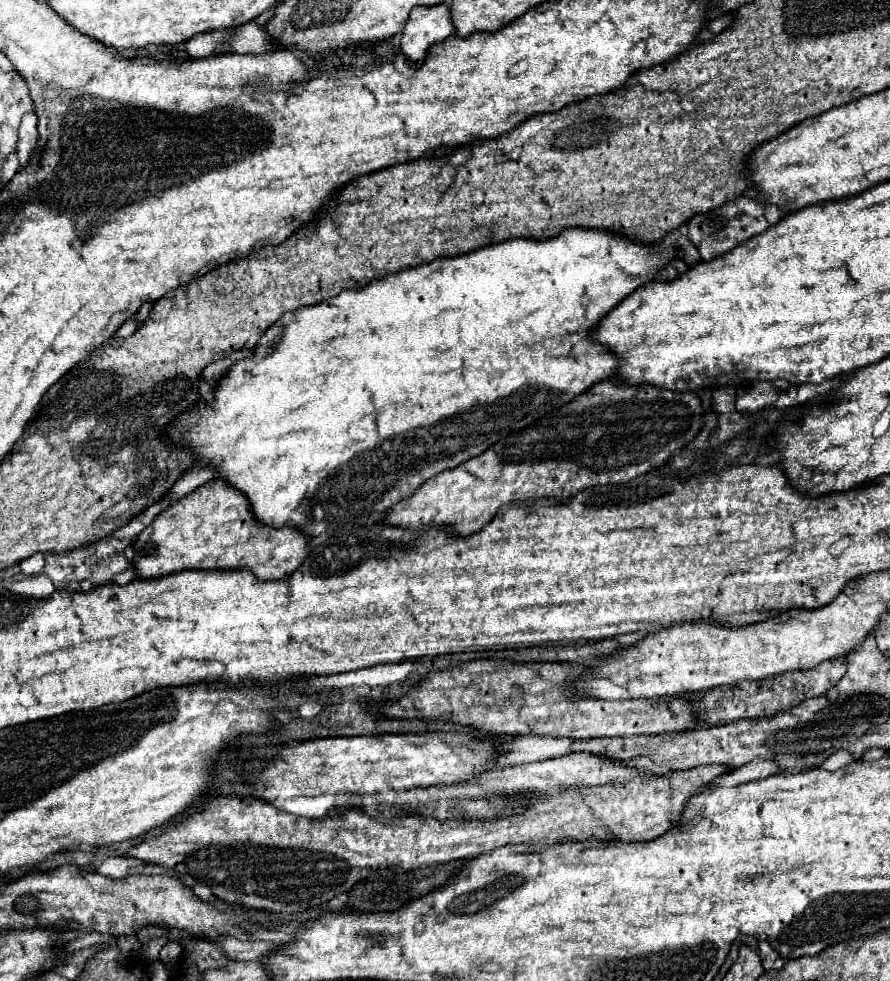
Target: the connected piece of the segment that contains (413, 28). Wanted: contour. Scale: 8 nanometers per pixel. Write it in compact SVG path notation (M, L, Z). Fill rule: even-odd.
M434 5L434 7L414 7L410 17L406 19L400 51L414 63L414 67L422 65L426 59L426 51L434 43L442 43L454 33L450 21L448 5Z

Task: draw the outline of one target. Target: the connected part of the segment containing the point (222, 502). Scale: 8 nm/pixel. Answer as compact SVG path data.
M212 479L198 487L194 493L178 499L174 505L166 507L154 523L144 529L134 545L134 565L140 579L156 579L176 571L186 569L252 569L252 573L262 581L276 581L292 575L310 553L310 539L294 527L258 527L254 515L250 515L250 503L234 487L226 487L222 479Z

